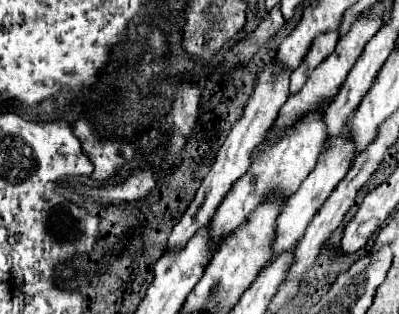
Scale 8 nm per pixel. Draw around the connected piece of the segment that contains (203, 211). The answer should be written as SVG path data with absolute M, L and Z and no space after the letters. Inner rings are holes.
M268 64L260 72L260 76L258 76L258 80L254 84L254 94L252 94L252 98L248 100L248 104L244 108L244 116L232 126L226 142L222 144L222 148L216 154L214 166L206 174L202 186L198 188L194 200L190 202L188 210L182 214L180 222L174 226L174 230L172 230L170 238L168 238L166 252L182 250L186 246L186 242L190 242L190 236L194 236L194 232L198 232L198 228L204 228L206 224L210 224L210 220L218 212L222 200L226 200L226 196L230 194L230 188L246 174L246 170L250 170L254 150L258 148L258 144L262 144L266 132L272 128L272 124L274 124L274 120L278 116L278 110L282 108L282 104L288 98L288 74L284 72L280 76L274 76L274 72L276 72L276 64Z

